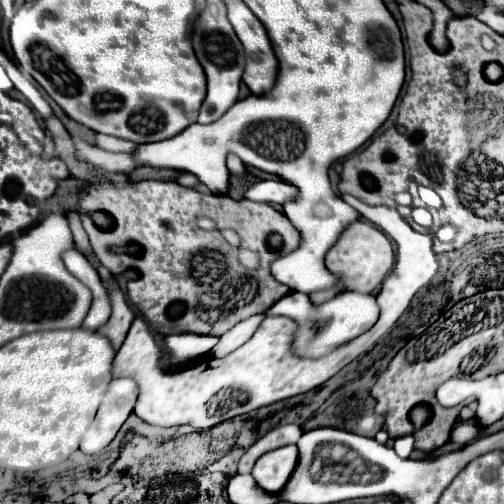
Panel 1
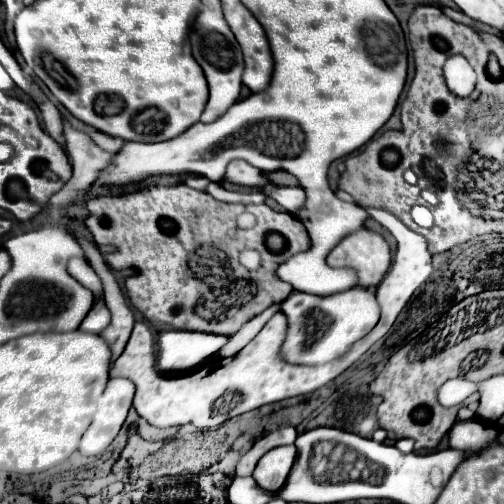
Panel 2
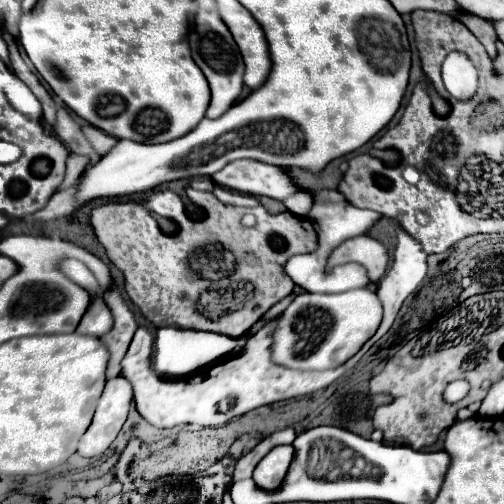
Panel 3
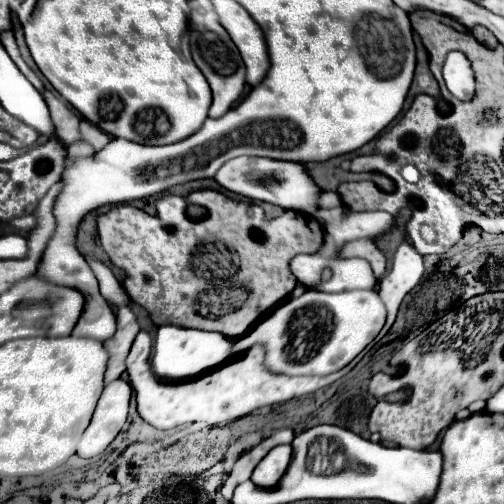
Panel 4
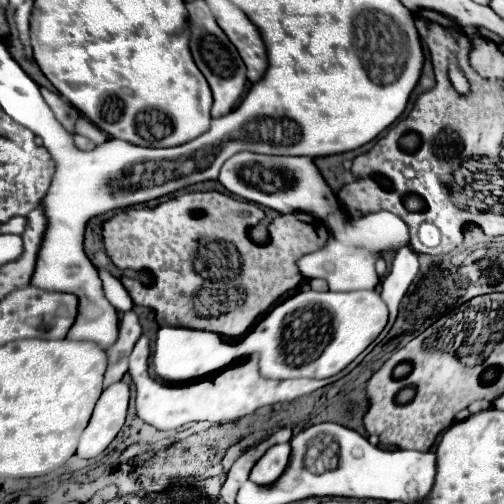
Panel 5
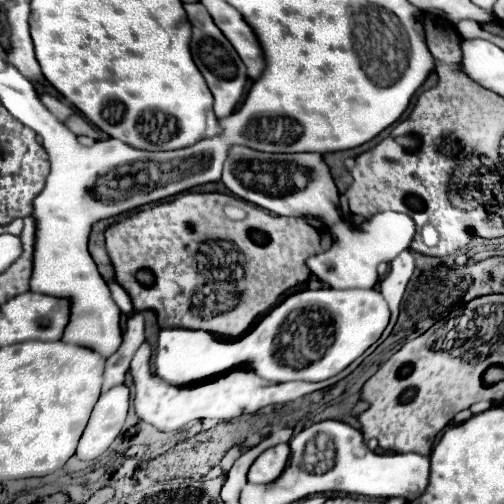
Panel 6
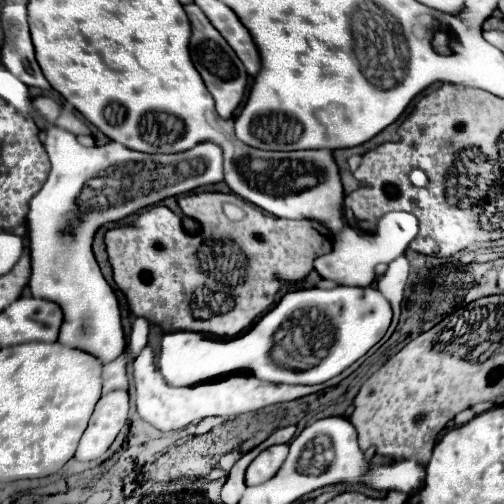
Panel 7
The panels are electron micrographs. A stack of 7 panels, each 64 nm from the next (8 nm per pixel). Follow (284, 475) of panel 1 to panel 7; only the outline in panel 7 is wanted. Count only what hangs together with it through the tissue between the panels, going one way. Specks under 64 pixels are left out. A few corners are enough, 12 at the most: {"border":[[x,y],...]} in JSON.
{"border":[[289,444],[260,452],[246,470],[246,486],[270,480]]}

